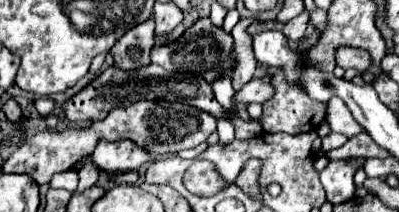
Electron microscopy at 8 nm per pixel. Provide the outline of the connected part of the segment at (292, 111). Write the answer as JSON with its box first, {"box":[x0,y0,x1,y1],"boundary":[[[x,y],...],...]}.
{"box":[259,70,327,134],"boundary":[[[275,70],[271,74],[271,84],[275,88],[275,94],[265,100],[261,106],[263,106],[263,114],[259,118],[261,126],[265,132],[287,132],[287,134],[297,134],[297,132],[311,132],[311,130],[317,130],[323,120],[325,120],[325,108],[327,108],[327,102],[319,102],[319,100],[313,100],[309,98],[309,94],[301,88],[301,86],[293,86],[285,80],[285,74],[281,70]]]}

